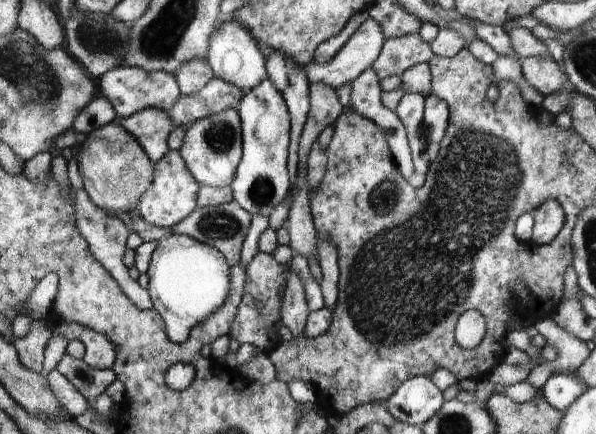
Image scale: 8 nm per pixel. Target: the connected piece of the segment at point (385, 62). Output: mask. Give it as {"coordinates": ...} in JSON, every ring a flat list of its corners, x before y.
{"coordinates":[[418,34,390,38,383,43,373,68,379,80,390,76,400,78,412,65,428,63,434,54,430,44,422,41]]}

